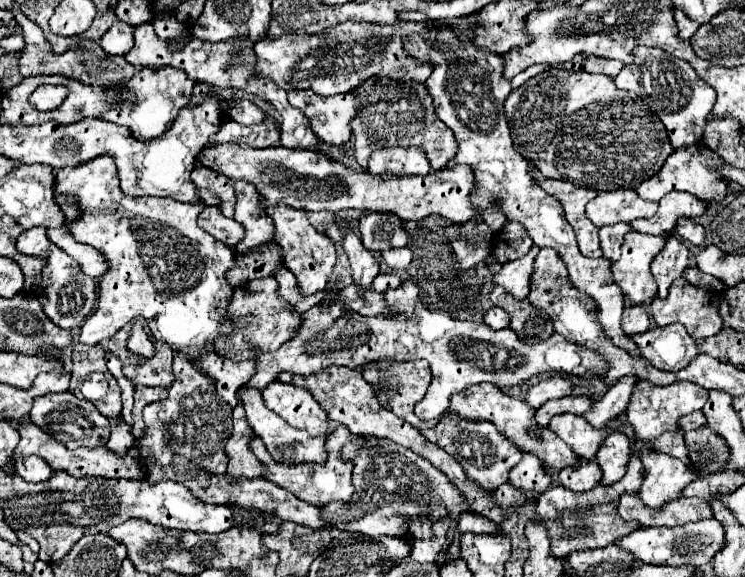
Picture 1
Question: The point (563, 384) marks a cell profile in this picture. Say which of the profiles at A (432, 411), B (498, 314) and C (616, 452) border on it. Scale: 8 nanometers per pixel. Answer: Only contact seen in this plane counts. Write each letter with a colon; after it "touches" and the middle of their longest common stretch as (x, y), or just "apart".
A: touches (560, 373)
B: apart
C: apart

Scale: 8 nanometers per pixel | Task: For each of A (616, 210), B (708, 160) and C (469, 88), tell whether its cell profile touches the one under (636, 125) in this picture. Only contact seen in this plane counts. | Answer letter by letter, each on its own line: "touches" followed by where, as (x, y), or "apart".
A: touches (616, 190)
B: touches (658, 171)
C: touches (509, 129)

